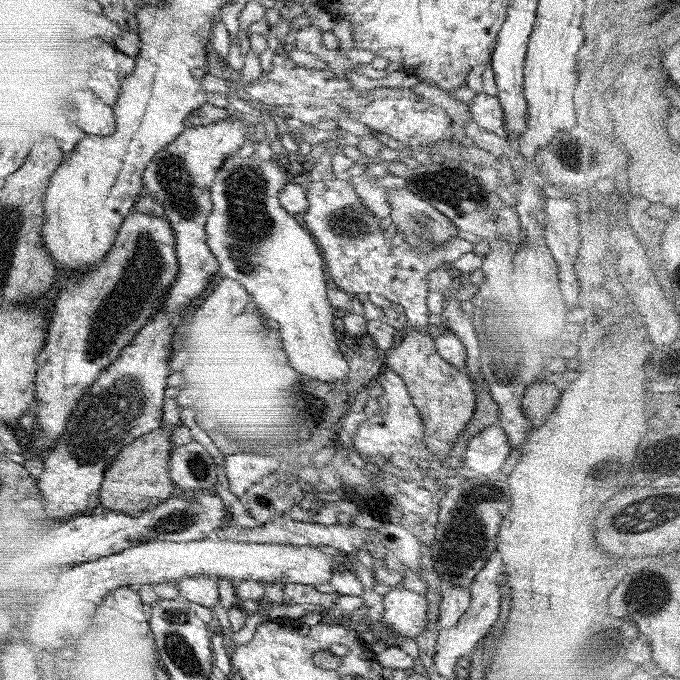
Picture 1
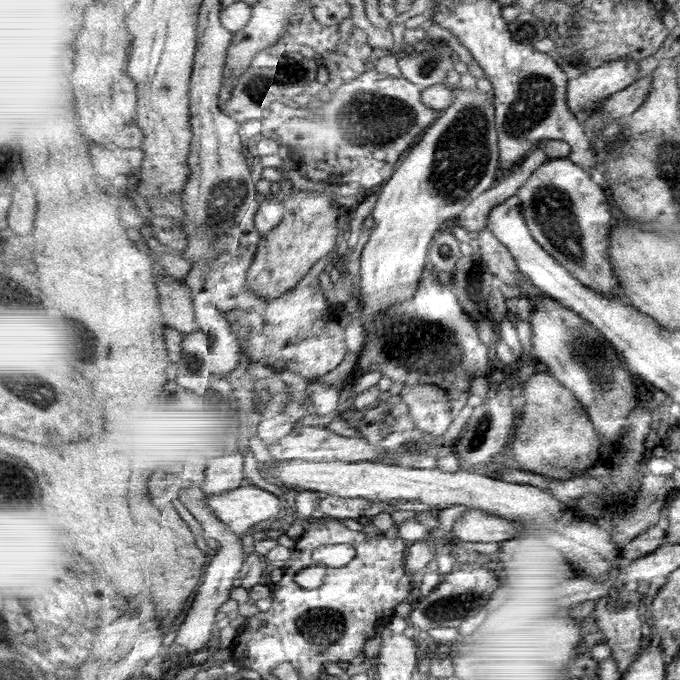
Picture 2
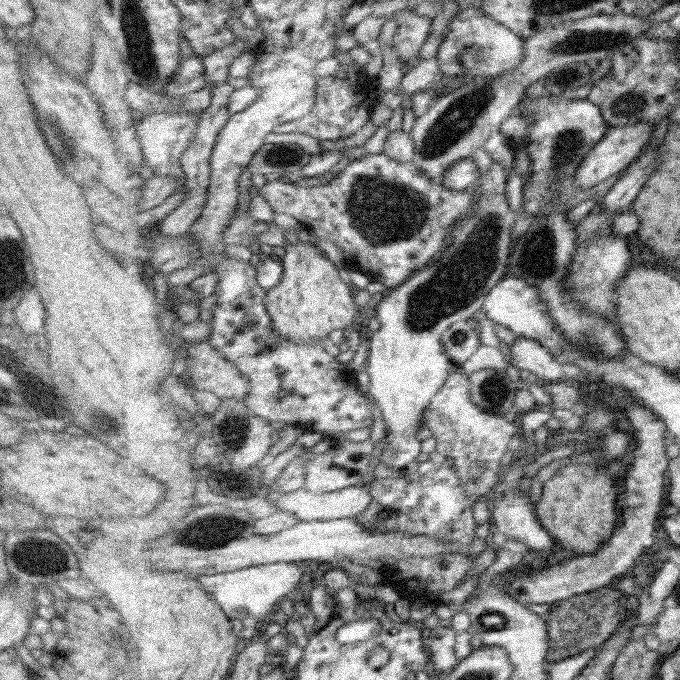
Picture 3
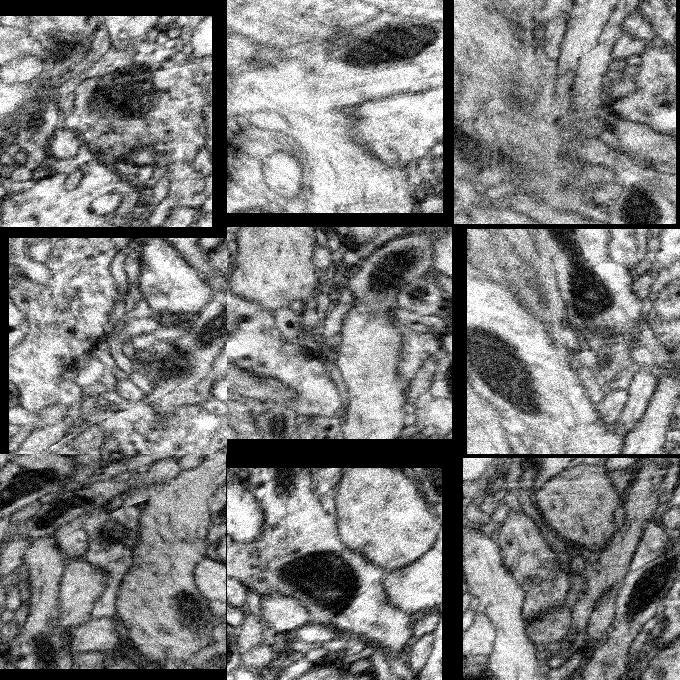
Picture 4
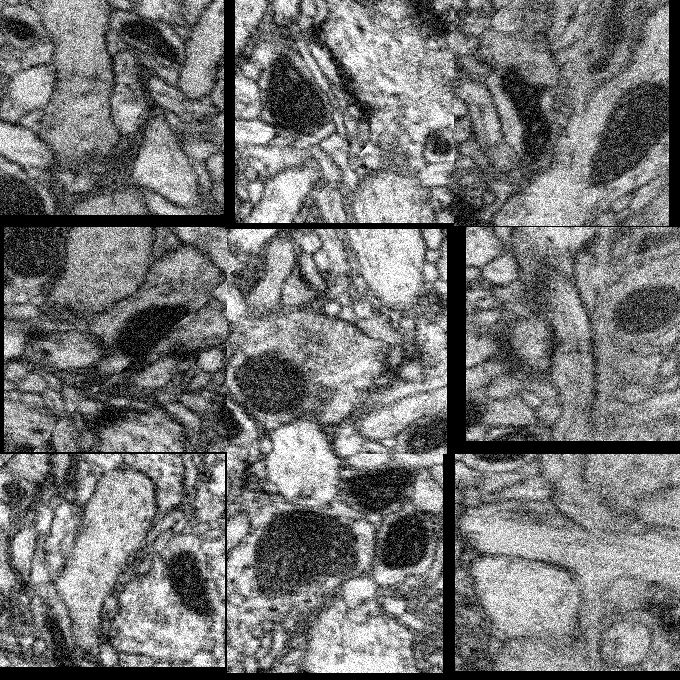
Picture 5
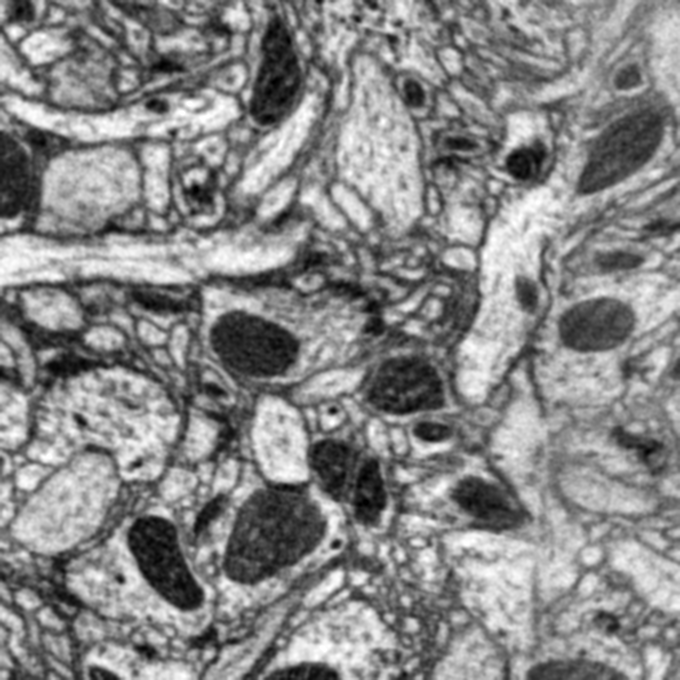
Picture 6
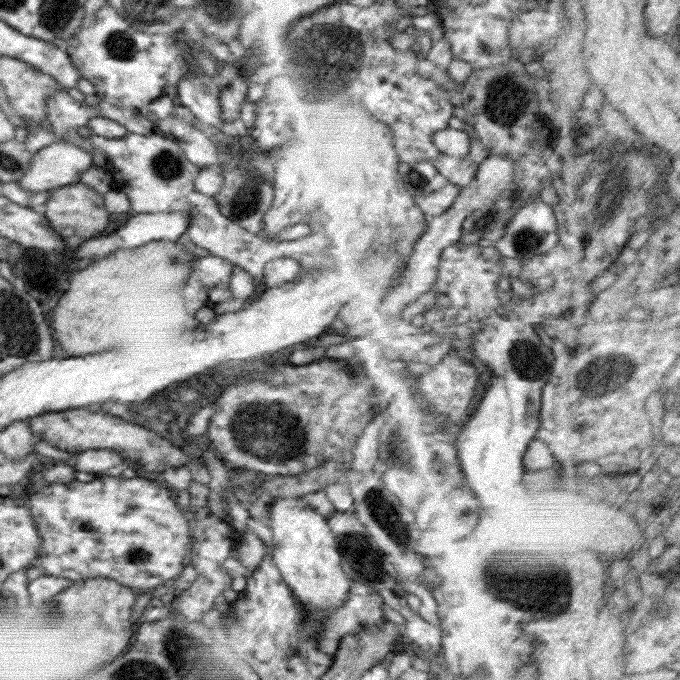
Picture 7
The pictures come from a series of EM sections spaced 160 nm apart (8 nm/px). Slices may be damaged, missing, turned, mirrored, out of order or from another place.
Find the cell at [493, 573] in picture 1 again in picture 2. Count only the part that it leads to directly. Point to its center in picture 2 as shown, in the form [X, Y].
[222, 575]

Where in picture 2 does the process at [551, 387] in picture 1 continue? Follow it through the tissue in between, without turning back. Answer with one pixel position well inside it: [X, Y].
[177, 298]

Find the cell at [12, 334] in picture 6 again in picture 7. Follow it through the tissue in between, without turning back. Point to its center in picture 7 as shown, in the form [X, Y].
[14, 441]

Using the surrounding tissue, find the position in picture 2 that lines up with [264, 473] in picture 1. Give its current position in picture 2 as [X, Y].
[412, 400]

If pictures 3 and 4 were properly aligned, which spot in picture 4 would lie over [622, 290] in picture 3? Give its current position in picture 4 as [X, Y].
[362, 510]

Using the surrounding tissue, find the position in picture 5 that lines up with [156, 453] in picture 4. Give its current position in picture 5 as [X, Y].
[323, 211]

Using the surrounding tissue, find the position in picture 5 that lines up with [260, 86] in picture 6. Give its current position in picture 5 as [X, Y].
[272, 112]

